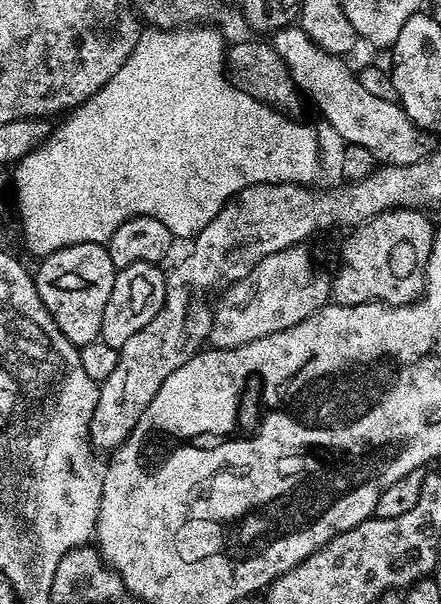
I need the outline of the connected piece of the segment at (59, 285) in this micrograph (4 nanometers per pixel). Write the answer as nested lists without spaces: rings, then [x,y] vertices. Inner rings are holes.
[[[99,242],[74,244],[43,255],[39,261],[40,267],[34,270],[36,292],[62,336],[78,348],[97,341],[102,312],[106,312],[106,300],[110,300],[118,269],[110,260],[107,245]]]

